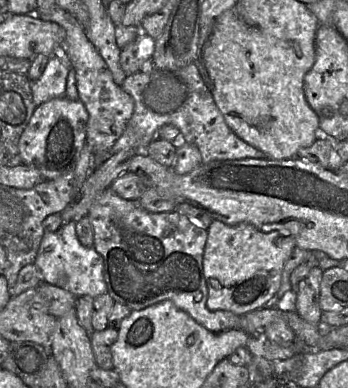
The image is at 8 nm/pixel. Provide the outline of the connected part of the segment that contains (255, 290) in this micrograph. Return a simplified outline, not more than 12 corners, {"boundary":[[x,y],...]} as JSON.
{"boundary":[[213,219],[208,309],[244,315],[280,289],[295,238]]}

